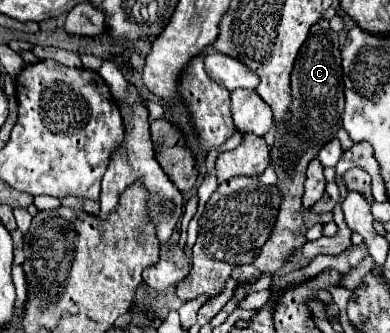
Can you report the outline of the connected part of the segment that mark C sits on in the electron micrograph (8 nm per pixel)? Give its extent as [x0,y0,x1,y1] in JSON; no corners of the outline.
[232,20,344,282]

